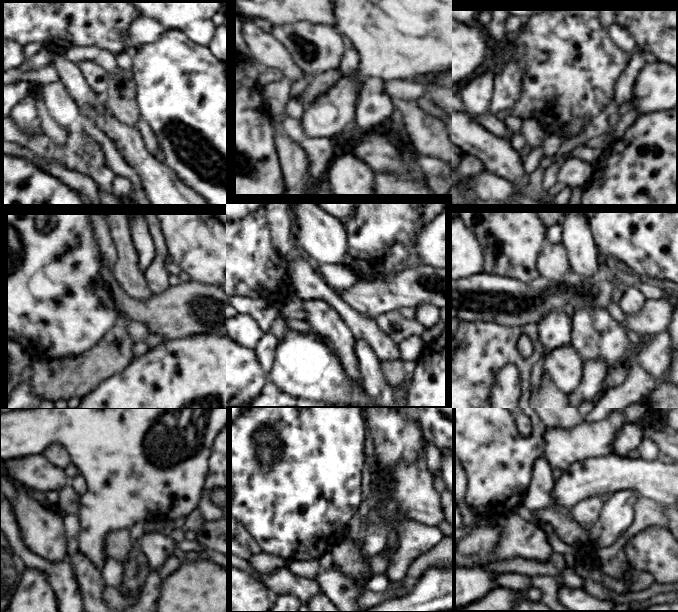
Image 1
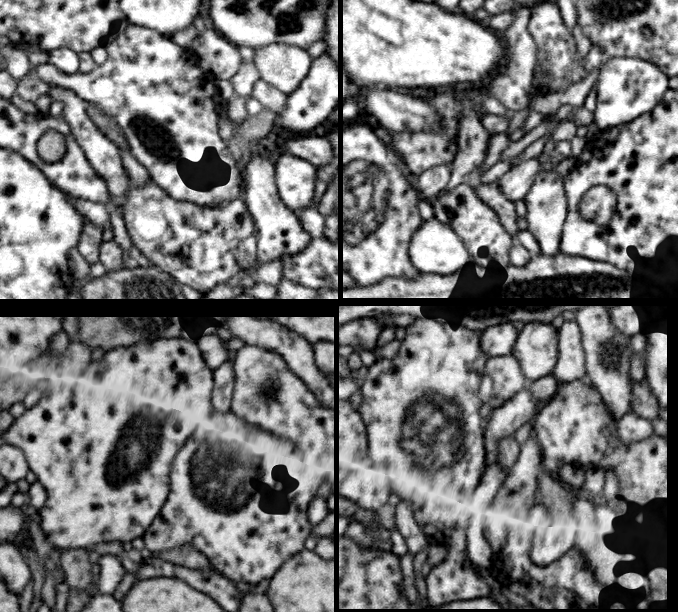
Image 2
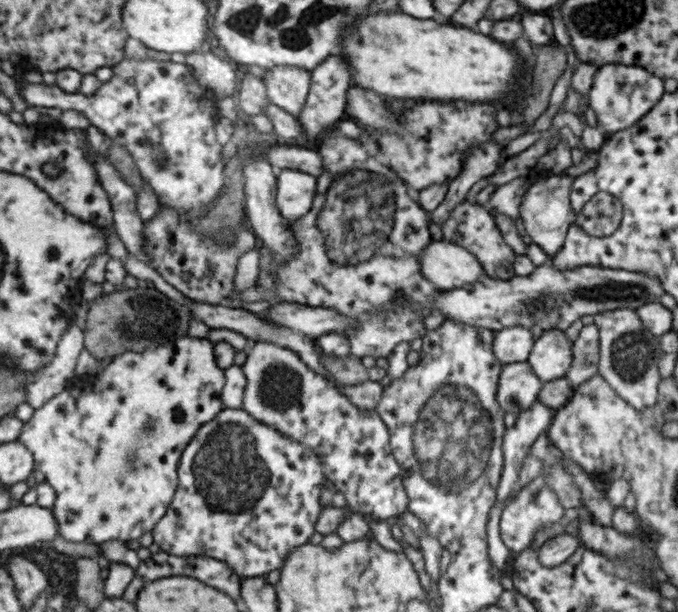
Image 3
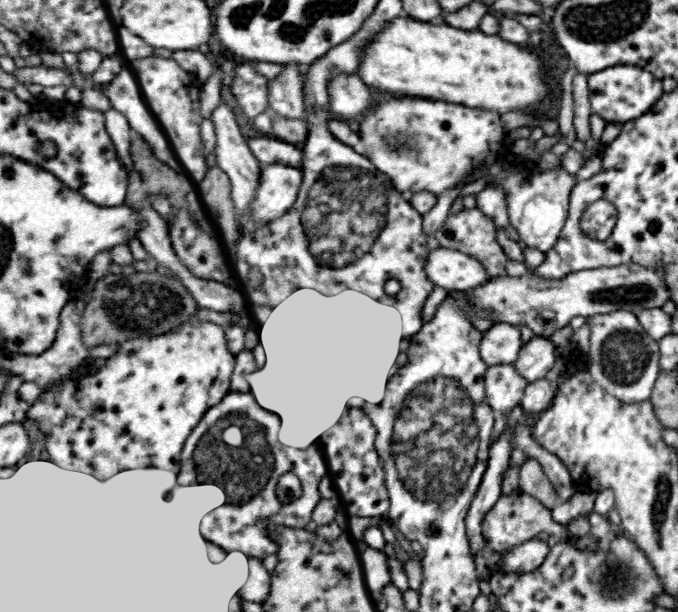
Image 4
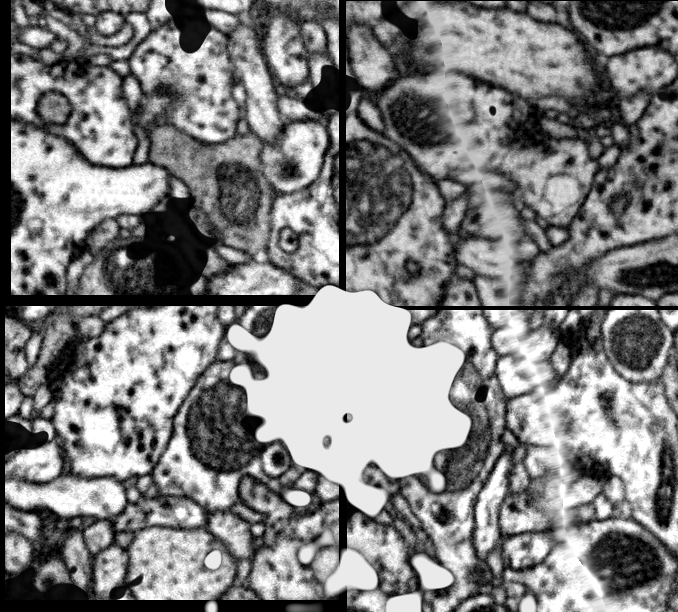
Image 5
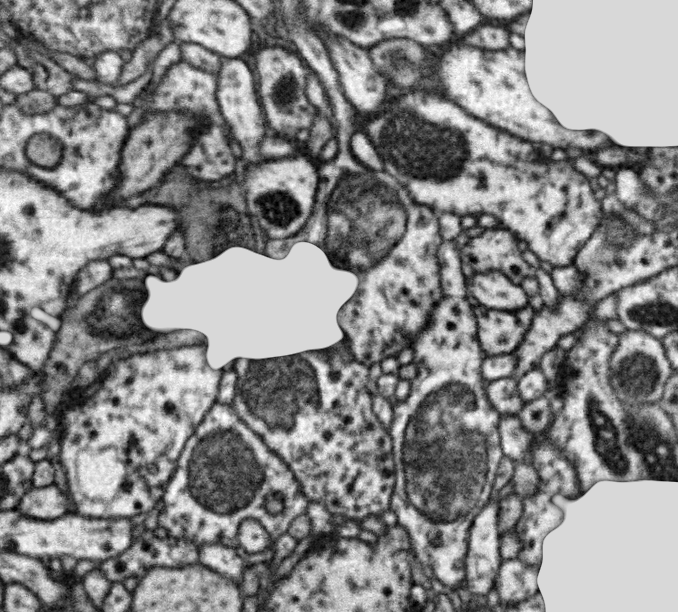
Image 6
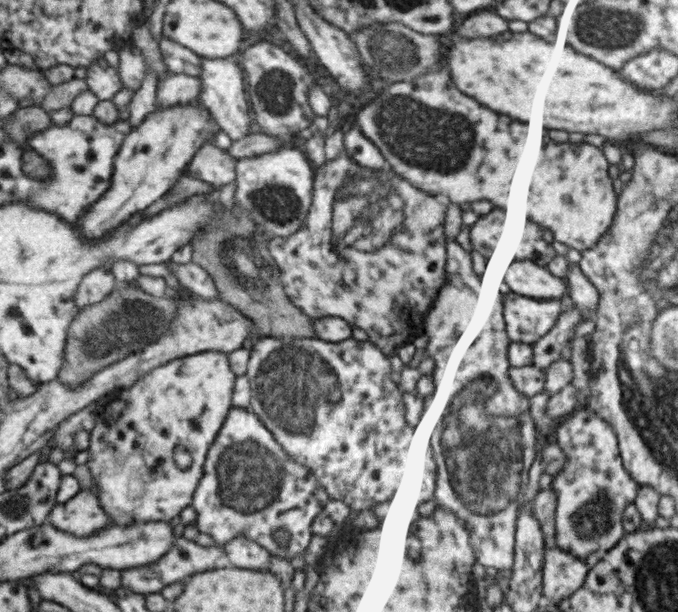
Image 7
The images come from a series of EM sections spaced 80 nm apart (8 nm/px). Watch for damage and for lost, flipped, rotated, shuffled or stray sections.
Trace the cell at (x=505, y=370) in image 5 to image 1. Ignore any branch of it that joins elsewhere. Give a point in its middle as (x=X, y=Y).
(x=563, y=366)

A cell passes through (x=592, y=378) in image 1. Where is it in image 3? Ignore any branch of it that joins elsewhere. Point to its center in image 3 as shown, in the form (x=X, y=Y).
(x=531, y=425)

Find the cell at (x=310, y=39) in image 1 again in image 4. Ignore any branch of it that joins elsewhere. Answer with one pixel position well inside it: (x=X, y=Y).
(x=286, y=92)

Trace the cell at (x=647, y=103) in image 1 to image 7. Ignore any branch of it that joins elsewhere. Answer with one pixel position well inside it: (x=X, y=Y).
(x=652, y=70)

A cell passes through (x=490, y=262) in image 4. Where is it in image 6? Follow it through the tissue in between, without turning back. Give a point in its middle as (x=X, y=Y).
(x=492, y=251)

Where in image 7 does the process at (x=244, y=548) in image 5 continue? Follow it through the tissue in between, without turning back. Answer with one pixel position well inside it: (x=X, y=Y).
(x=243, y=551)

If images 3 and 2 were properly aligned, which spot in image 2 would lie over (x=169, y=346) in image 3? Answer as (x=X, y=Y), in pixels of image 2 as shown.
(x=156, y=344)

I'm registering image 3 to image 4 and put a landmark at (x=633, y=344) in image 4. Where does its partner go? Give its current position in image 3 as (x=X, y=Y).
(x=640, y=340)

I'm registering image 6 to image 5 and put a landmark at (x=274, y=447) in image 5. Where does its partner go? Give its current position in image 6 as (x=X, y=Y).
(x=276, y=490)

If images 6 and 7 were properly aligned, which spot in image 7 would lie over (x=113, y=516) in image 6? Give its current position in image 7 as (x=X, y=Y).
(x=141, y=527)

